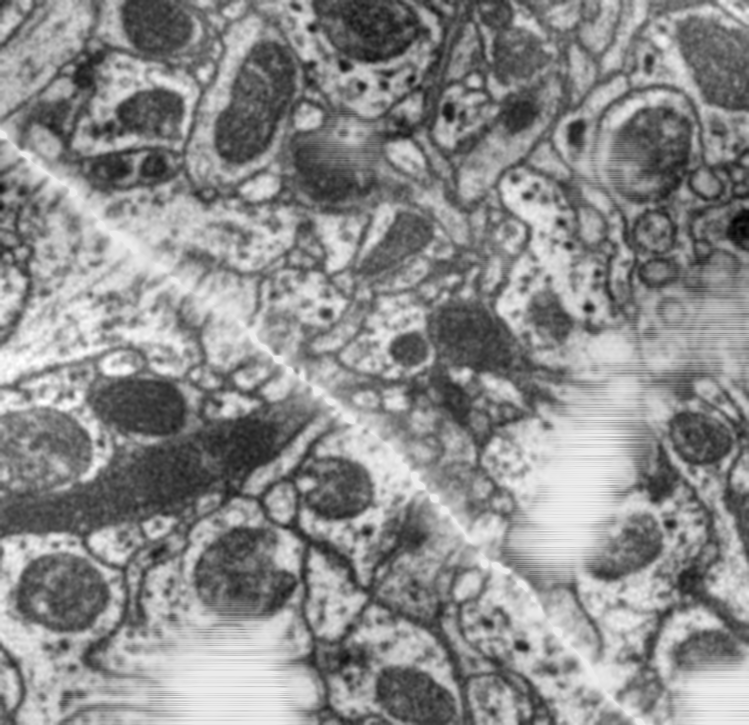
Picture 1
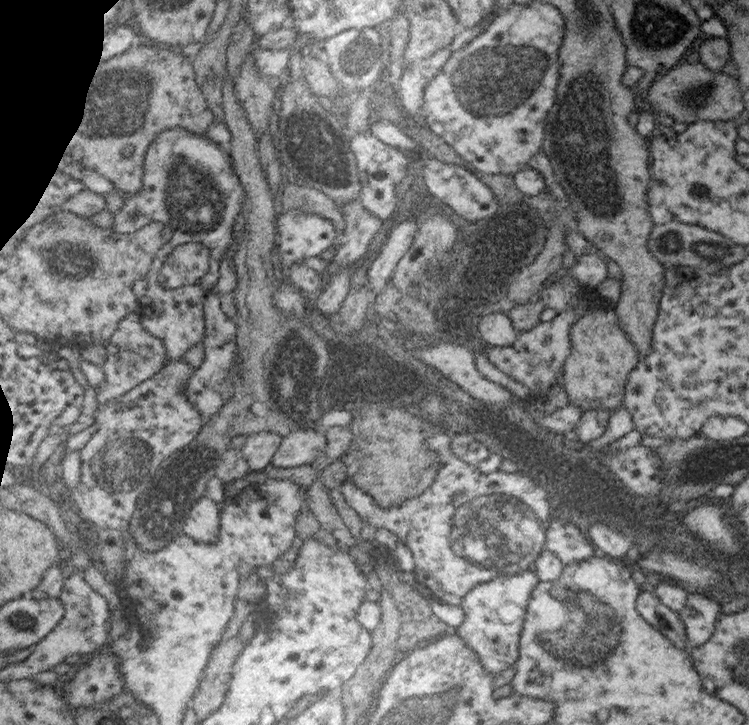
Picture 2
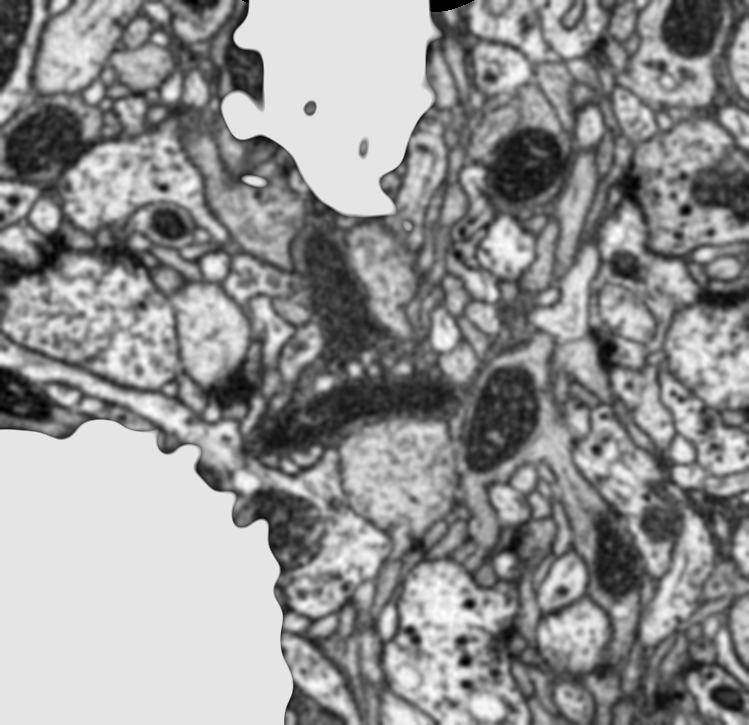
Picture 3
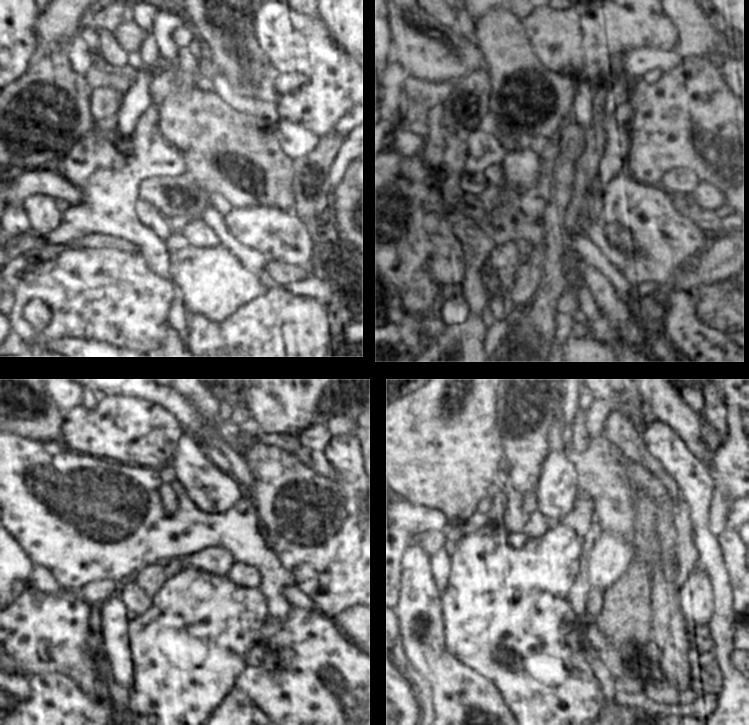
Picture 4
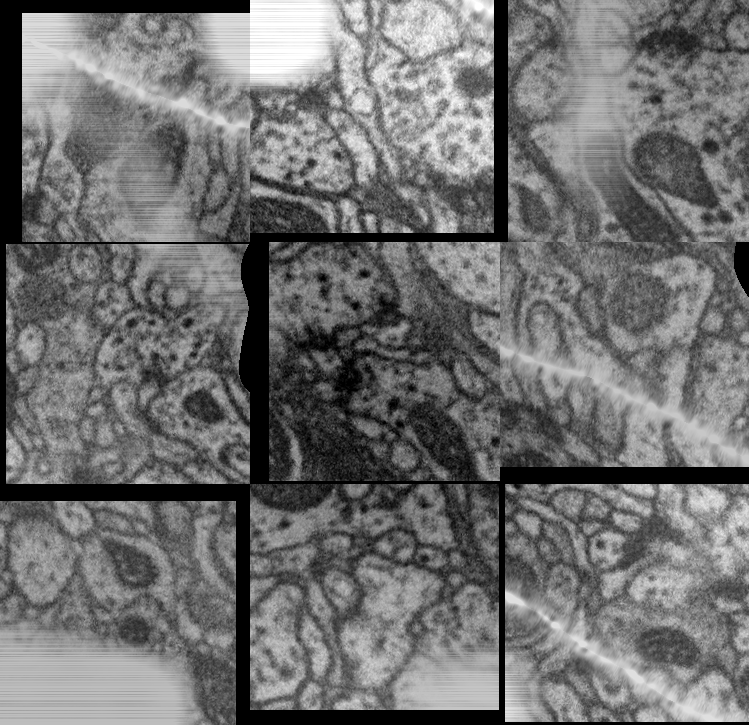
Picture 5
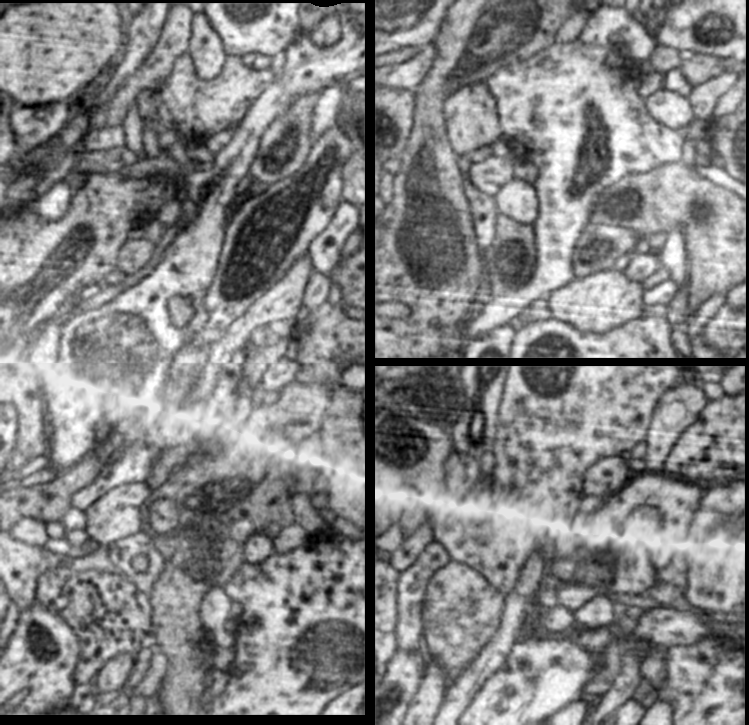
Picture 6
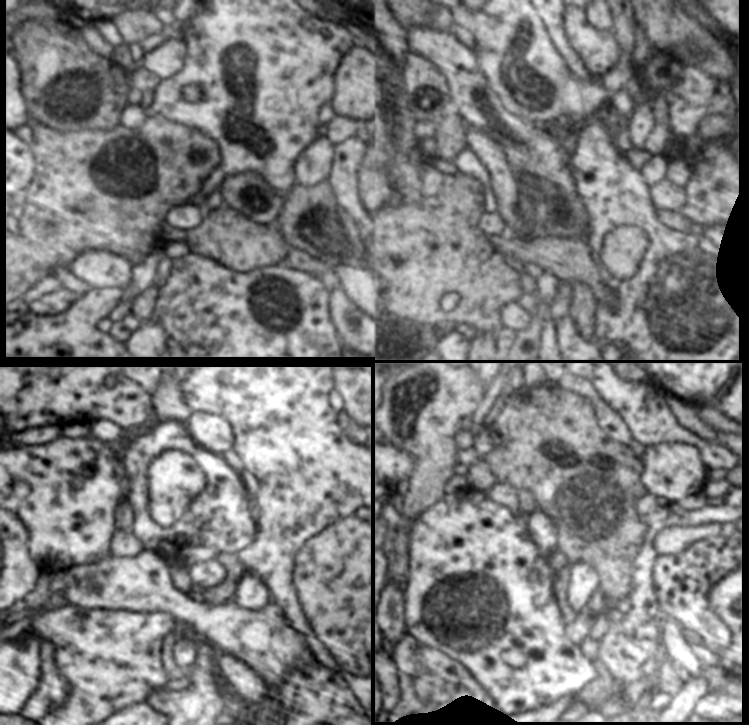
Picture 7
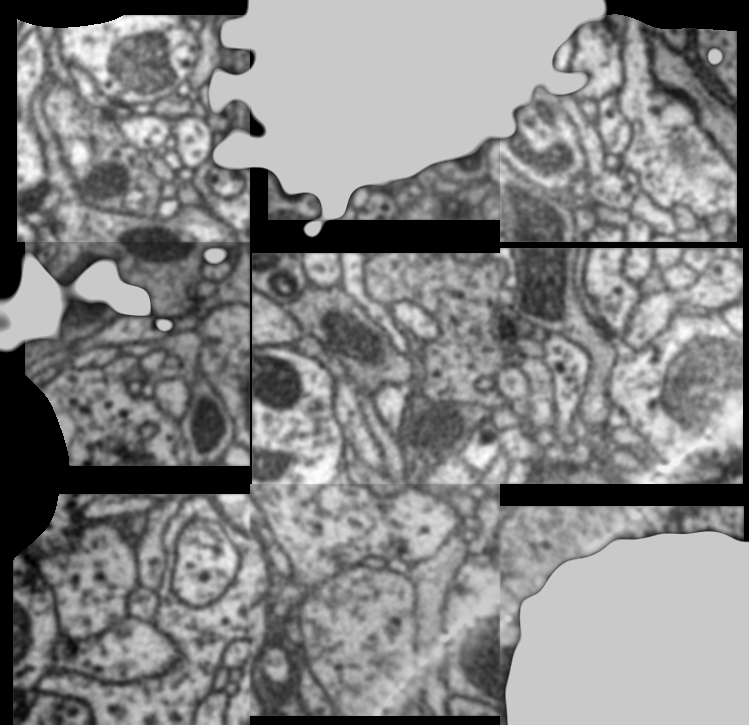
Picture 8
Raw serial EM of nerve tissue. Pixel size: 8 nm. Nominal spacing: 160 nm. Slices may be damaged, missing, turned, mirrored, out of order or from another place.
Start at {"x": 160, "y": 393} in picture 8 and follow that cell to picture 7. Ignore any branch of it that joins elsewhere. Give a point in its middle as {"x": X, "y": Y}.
{"x": 148, "y": 345}

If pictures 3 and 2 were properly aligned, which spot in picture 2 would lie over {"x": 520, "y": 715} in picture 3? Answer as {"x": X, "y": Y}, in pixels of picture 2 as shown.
{"x": 231, "y": 673}

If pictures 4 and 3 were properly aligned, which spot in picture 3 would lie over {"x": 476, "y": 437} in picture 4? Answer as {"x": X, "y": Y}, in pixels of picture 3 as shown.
{"x": 436, "y": 467}

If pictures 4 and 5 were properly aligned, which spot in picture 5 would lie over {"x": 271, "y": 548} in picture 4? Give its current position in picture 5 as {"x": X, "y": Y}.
{"x": 459, "y": 525}

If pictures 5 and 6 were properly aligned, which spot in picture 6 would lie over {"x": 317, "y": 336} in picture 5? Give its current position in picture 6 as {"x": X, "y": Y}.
{"x": 211, "y": 136}

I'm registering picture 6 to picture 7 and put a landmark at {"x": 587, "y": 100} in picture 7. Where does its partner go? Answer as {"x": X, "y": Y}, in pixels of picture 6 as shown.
{"x": 223, "y": 157}

